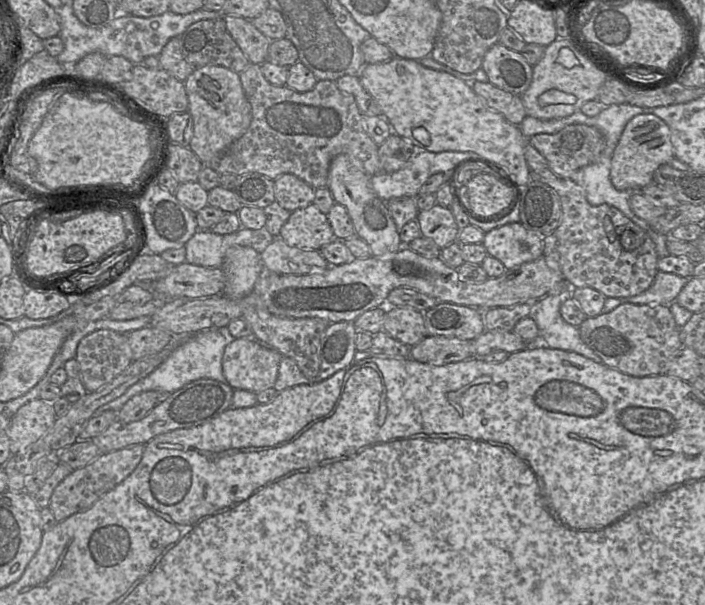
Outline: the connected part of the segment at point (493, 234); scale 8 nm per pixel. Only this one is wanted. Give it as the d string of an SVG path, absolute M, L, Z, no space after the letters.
M520 222L491 229L485 233L482 244L487 254L498 259L506 269L512 269L523 263L534 261L542 257L544 253L544 237L525 228Z

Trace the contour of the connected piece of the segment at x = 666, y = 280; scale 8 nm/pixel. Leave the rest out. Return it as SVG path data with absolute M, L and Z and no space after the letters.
M658 271L651 286L639 295L620 298L606 298L602 313L613 311L625 303L669 306L676 300L689 278L673 273Z

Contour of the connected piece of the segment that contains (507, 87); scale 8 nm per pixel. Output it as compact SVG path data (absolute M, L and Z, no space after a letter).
M500 43L487 51L481 68L491 84L516 96L522 96L532 81L533 67L521 53Z

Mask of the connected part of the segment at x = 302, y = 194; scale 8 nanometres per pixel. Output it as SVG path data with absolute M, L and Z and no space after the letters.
M283 174L274 180L274 195L281 207L293 212L313 202L315 189L293 174Z

